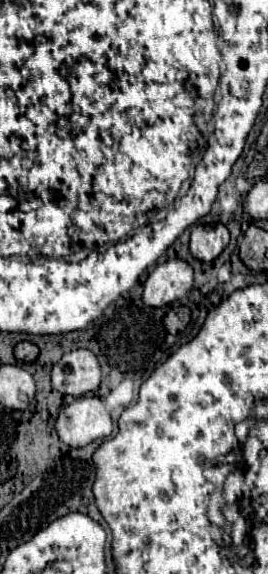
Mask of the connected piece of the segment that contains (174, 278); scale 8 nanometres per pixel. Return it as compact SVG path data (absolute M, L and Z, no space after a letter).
M167 259L157 265L143 287L143 303L147 307L165 307L189 293L193 285L193 269L181 259Z

